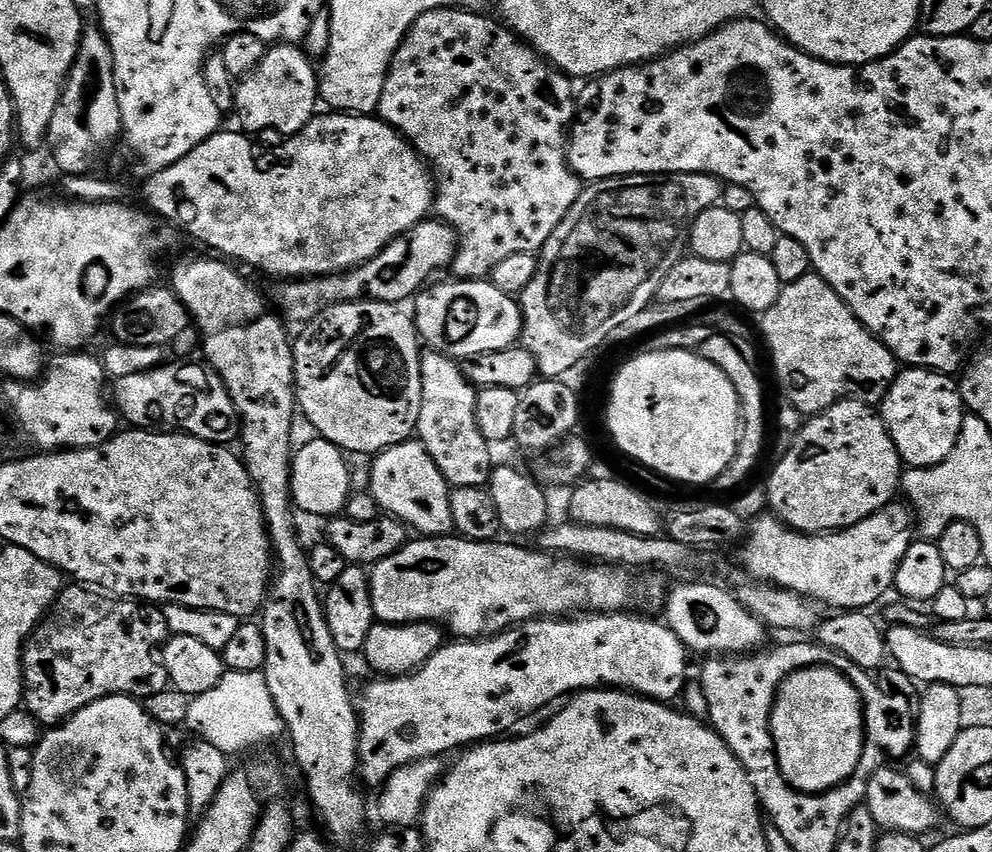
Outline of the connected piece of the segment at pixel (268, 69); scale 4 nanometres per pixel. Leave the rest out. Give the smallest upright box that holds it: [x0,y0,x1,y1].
[235,43,318,137]

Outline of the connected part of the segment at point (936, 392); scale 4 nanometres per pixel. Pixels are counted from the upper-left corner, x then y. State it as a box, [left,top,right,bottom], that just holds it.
[882,366,966,468]

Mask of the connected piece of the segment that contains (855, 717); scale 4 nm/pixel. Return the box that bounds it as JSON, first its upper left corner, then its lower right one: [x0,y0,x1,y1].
[774,672,866,788]

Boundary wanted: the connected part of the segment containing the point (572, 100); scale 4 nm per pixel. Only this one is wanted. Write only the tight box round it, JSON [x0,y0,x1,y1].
[378,8,582,280]

